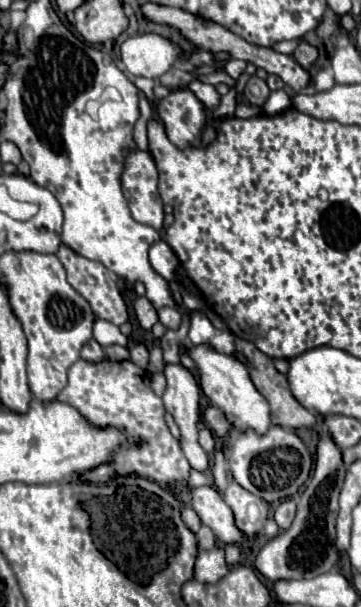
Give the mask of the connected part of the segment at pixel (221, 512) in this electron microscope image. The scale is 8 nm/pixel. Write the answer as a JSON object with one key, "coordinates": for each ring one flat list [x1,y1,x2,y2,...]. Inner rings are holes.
{"coordinates":[[213,486,191,488,191,506,201,518,201,524,209,526,223,544,243,542,243,534,235,528,233,512,225,504,223,496]]}

